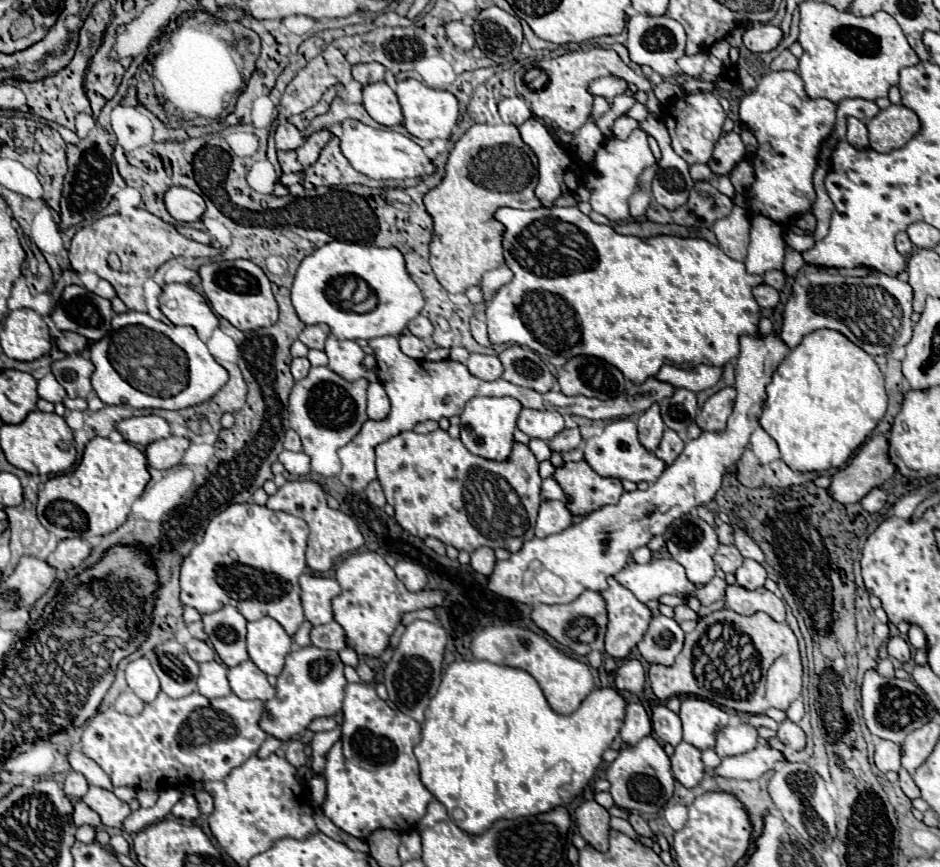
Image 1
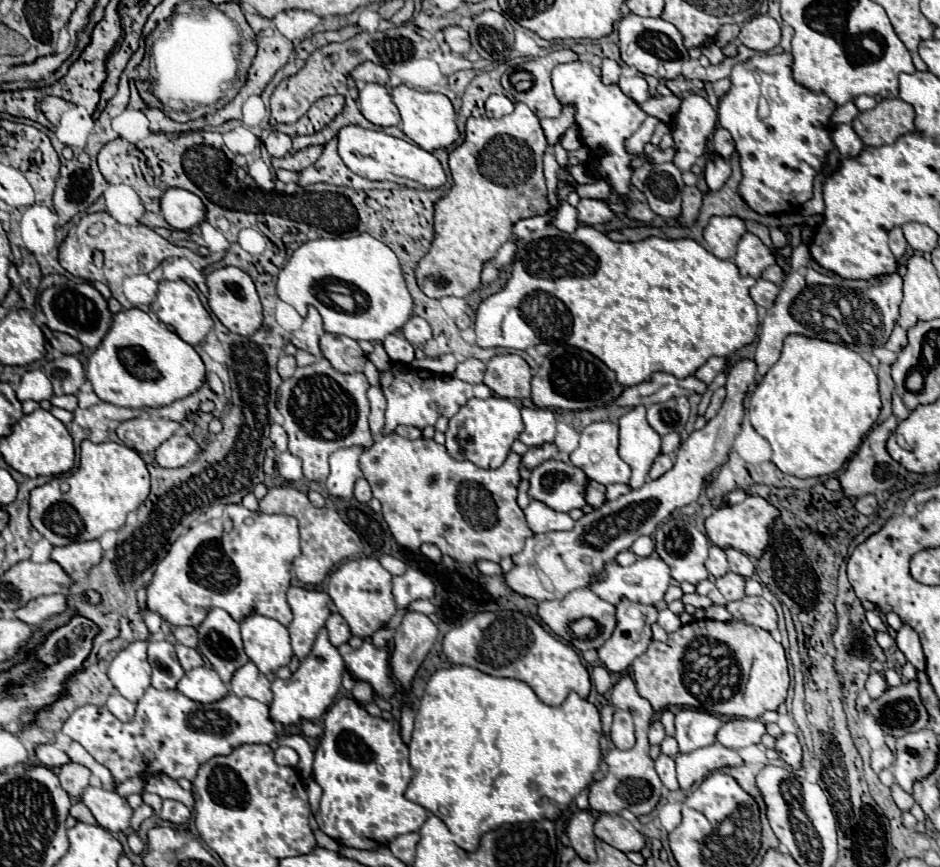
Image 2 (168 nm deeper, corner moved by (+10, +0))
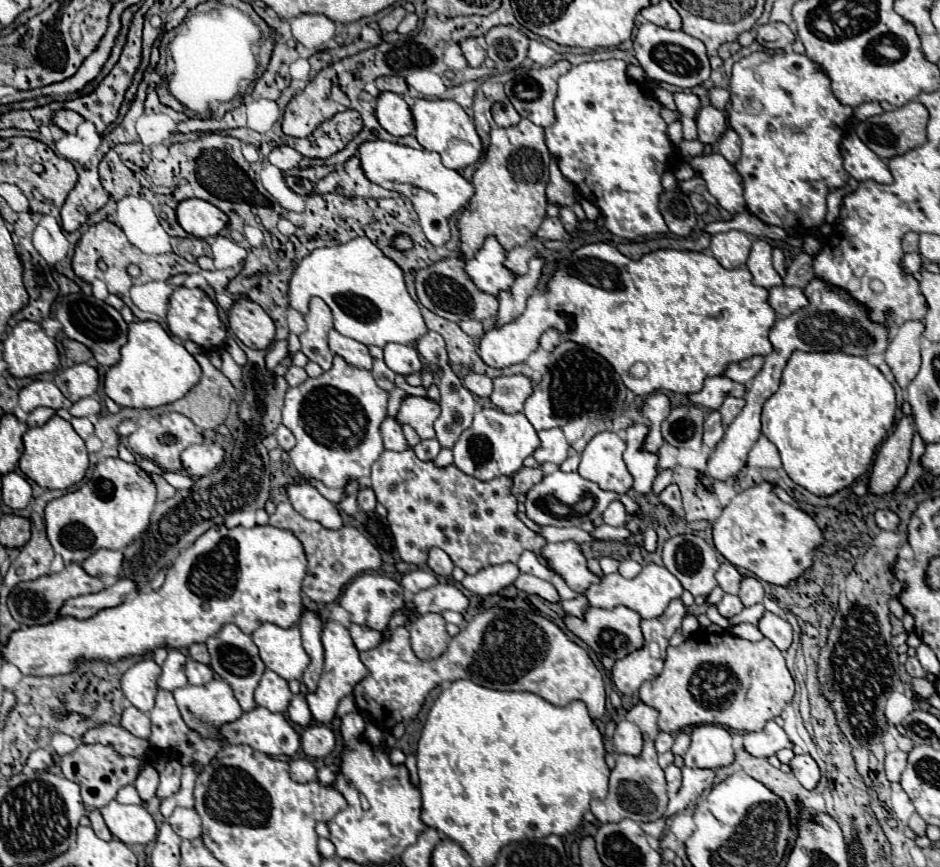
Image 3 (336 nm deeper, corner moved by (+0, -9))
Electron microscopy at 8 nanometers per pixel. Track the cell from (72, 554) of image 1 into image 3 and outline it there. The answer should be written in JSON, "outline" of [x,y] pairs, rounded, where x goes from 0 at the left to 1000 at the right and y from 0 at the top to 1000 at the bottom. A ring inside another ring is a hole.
{"outline":[[[104,633],[98,642],[94,642],[87,649],[87,656],[94,663],[106,666],[106,663],[121,663],[126,666],[130,659],[132,640],[128,636],[117,636],[117,633]]]}

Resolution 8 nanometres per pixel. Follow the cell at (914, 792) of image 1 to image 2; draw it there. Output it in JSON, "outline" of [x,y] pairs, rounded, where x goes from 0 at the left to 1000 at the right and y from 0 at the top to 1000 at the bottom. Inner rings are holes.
{"outline":[[[949,904],[949,920],[957,934],[968,934],[972,927],[972,920],[966,913],[962,913],[955,904]]]}

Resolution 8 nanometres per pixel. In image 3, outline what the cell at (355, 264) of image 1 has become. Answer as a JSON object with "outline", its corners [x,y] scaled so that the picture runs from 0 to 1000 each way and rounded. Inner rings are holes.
{"outline":[[[379,273],[366,283],[336,287],[315,306],[306,336],[309,354],[323,363],[334,340],[343,343],[353,356],[355,379],[387,398],[436,398],[455,382],[447,354],[432,336],[428,310],[387,273]]]}

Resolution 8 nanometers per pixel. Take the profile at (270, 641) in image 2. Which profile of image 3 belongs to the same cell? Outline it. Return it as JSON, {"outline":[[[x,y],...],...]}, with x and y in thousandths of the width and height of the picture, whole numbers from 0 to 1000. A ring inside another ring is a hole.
{"outline":[[[279,719],[268,730],[268,737],[277,749],[277,760],[287,774],[302,783],[321,783],[330,758],[321,746],[317,721],[300,725],[289,719]]]}

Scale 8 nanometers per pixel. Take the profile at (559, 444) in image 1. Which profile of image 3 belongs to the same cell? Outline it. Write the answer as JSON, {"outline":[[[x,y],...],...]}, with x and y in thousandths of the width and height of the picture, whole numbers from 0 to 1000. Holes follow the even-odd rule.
{"outline":[[[553,541],[547,550],[545,550],[545,571],[551,569],[560,569],[566,559],[574,557],[577,552],[577,543],[574,541]]]}

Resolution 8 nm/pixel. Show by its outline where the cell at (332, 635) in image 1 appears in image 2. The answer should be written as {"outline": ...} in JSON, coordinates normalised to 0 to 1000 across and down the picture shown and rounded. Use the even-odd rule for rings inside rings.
{"outline":[[[353,708],[349,715],[347,715],[347,727],[349,727],[349,736],[351,736],[351,743],[353,745],[362,745],[366,740],[370,740],[370,736],[374,734],[372,731],[372,724],[370,720],[366,717],[366,713],[362,708]]]}

